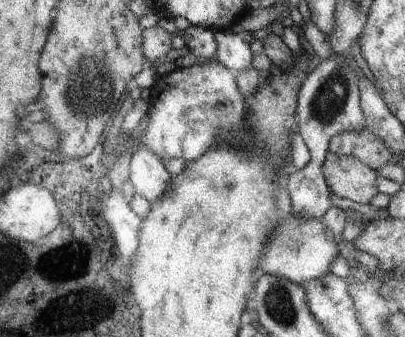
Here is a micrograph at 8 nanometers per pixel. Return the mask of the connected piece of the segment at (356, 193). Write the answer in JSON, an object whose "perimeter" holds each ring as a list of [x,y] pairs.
{"perimeter":[[[328,151],[321,168],[331,193],[344,197],[344,199],[370,204],[372,198],[379,192],[377,186],[378,172],[368,167],[368,164],[363,161],[356,159],[355,156],[337,156],[336,153]]]}

